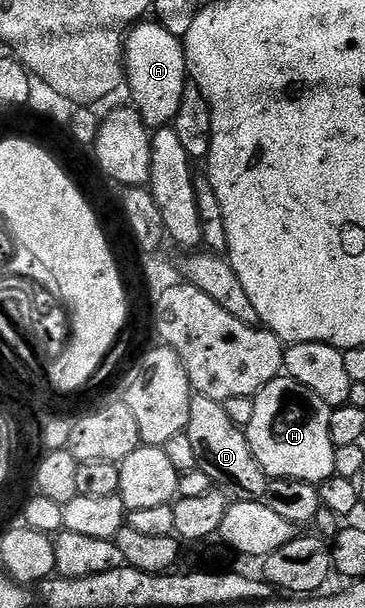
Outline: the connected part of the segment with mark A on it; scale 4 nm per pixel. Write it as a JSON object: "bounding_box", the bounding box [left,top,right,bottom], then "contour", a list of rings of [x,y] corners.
{"bounding_box":[123,20,189,128],"contour":[[[142,20],[132,27],[126,33],[123,39],[123,78],[127,83],[127,90],[129,86],[129,94],[133,99],[131,99],[132,105],[135,107],[139,113],[141,113],[141,118],[145,121],[146,126],[150,128],[165,128],[172,123],[173,117],[179,112],[179,104],[183,100],[183,92],[185,91],[187,85],[187,79],[189,78],[189,69],[187,68],[187,60],[185,59],[185,43],[182,39],[177,38],[171,32],[167,32],[167,28],[163,28],[160,22],[156,20]]]}

